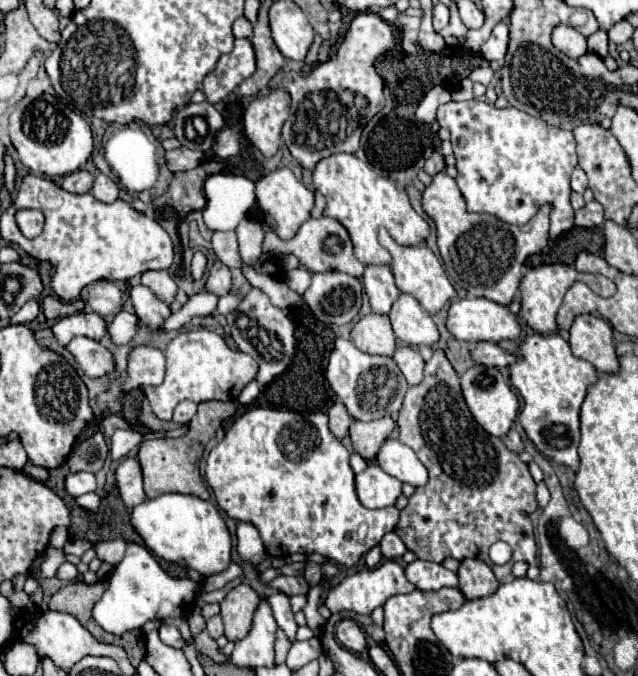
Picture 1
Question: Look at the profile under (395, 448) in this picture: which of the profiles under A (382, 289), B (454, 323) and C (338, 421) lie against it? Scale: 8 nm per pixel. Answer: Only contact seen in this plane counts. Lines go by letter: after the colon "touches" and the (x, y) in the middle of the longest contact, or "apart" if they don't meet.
A: apart
B: apart
C: apart

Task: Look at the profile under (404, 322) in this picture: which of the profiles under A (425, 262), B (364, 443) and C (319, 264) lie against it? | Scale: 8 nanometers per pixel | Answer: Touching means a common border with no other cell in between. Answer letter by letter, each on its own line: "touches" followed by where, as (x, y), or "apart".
A: touches (418, 301)
B: apart
C: apart

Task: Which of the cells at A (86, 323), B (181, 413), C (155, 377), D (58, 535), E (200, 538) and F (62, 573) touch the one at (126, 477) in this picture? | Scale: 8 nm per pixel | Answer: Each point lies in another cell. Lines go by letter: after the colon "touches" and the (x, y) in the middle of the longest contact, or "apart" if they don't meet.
A: apart
B: apart
C: apart
D: apart
E: touches (138, 503)
F: apart

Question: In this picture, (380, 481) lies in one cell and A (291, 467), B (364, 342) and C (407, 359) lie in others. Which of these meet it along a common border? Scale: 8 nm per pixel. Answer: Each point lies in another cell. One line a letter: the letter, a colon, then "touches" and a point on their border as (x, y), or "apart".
A: touches (360, 501)
B: apart
C: apart

